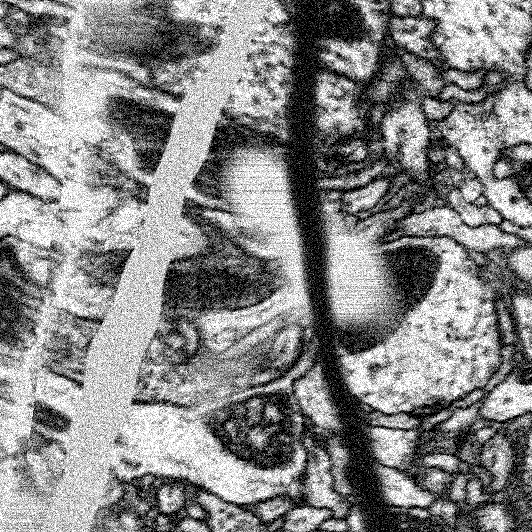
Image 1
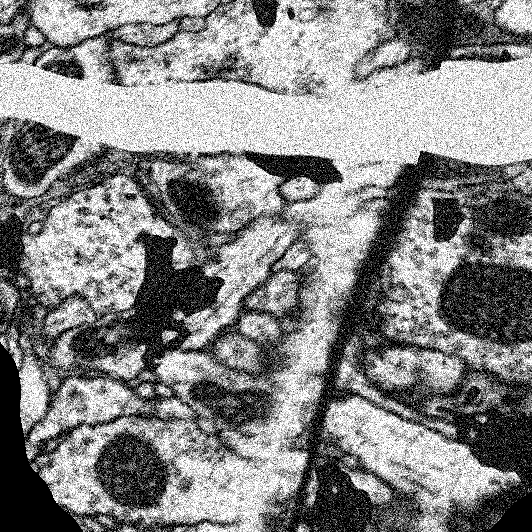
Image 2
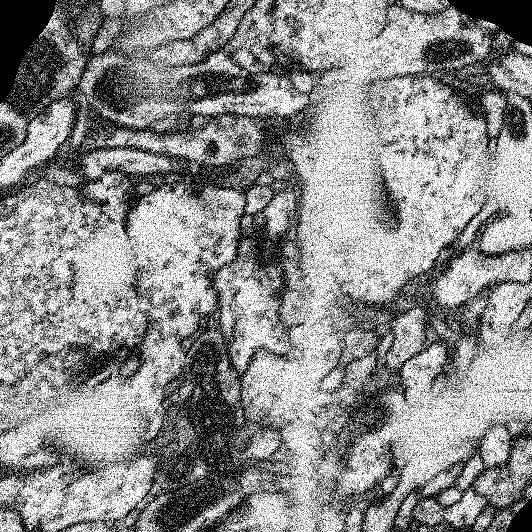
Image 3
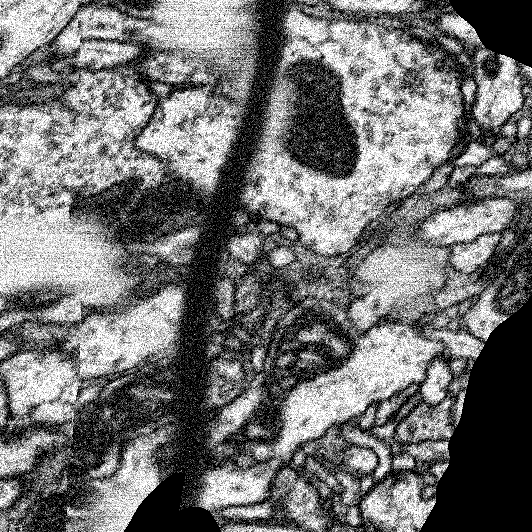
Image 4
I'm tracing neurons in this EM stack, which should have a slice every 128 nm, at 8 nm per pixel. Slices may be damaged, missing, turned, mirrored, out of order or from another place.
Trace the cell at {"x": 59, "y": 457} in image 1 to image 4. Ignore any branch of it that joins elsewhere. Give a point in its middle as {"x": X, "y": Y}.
{"x": 300, "y": 497}

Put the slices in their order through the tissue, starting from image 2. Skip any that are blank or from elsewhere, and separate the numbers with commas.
2, 3, 4, 1

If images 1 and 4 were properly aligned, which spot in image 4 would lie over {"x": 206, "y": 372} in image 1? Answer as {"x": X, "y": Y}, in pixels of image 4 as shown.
{"x": 226, "y": 343}

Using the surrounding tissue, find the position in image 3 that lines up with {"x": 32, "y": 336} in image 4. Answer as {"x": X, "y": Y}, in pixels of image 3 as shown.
{"x": 44, "y": 436}

